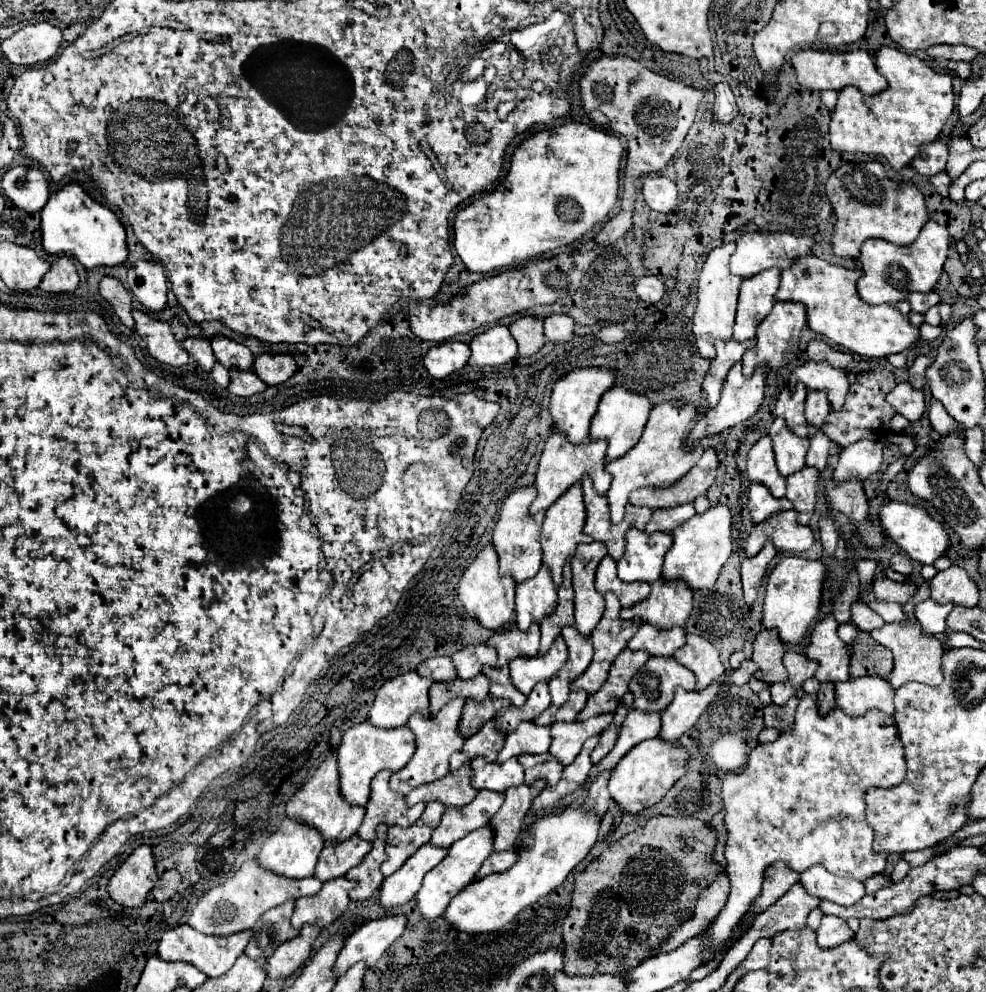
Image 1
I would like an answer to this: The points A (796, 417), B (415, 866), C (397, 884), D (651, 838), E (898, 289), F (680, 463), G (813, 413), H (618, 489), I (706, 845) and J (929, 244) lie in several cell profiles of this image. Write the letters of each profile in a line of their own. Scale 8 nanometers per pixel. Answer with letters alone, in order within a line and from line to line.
A
B C
D I
E J
F H
G

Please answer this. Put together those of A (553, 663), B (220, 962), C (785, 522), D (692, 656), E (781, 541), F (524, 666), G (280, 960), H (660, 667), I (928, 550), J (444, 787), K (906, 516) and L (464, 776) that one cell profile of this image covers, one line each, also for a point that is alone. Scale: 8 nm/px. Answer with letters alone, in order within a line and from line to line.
A F
B
C E
D
G
H
I K
J L

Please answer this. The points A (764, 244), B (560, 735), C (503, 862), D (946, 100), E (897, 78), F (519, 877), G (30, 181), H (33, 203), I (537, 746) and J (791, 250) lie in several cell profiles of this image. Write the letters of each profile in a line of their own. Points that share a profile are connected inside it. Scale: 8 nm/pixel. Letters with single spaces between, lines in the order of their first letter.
A J
B
C
D E
F
G H
I

